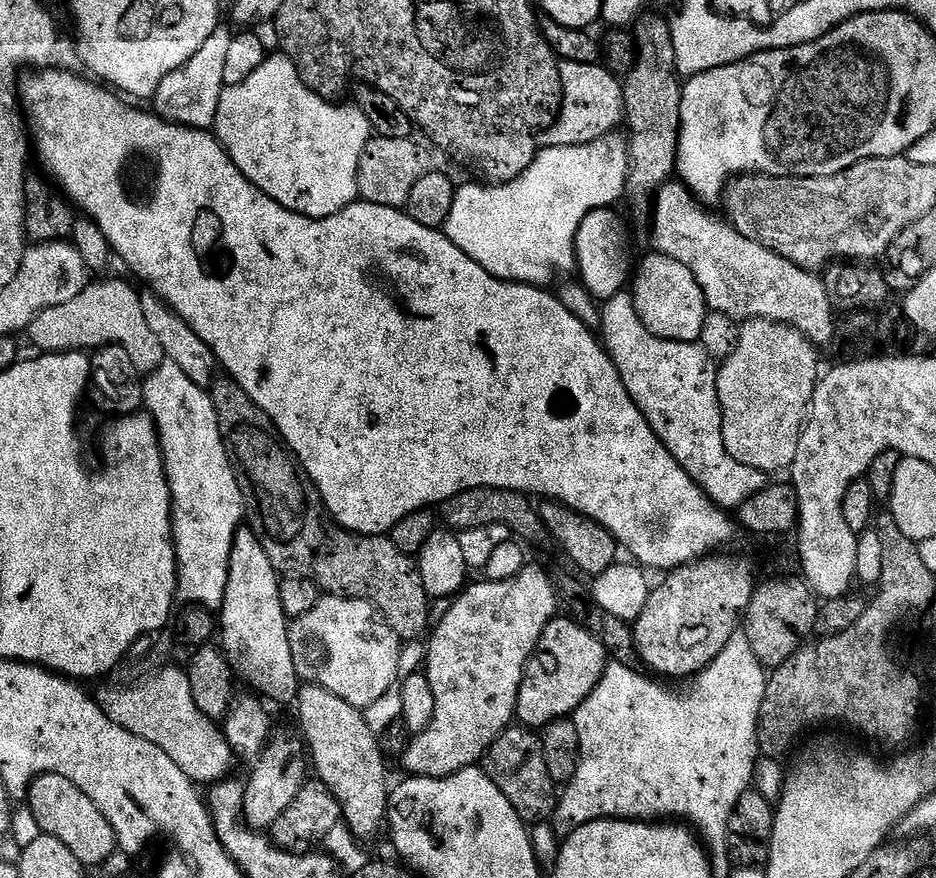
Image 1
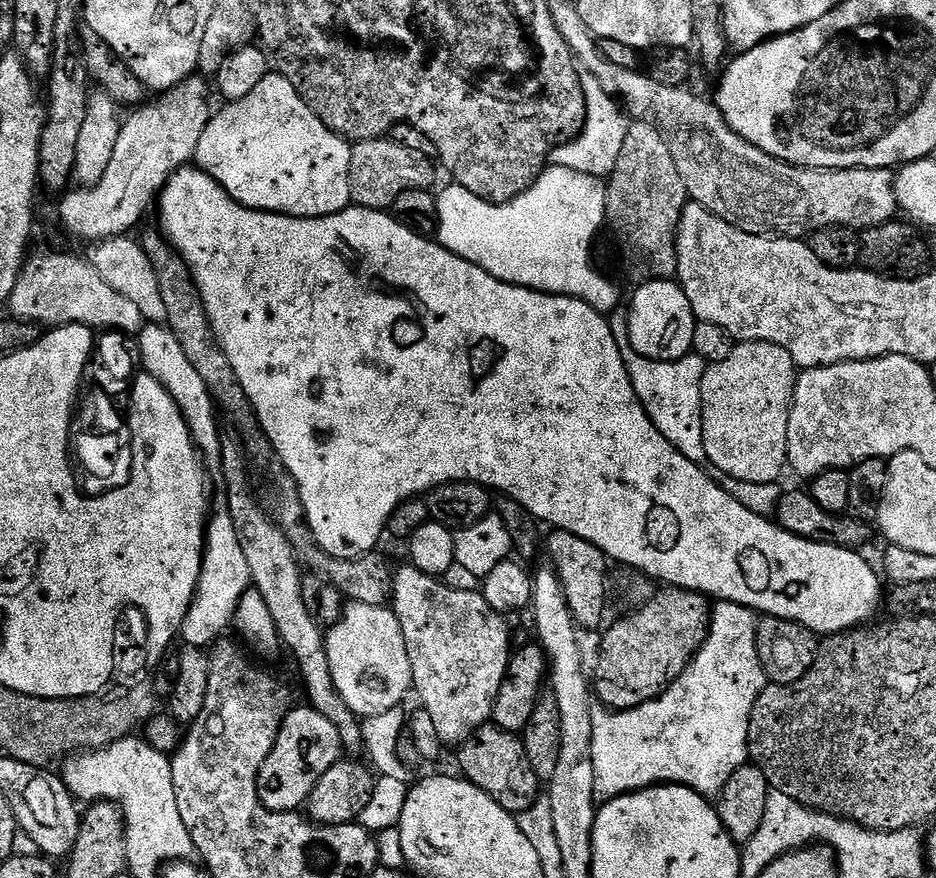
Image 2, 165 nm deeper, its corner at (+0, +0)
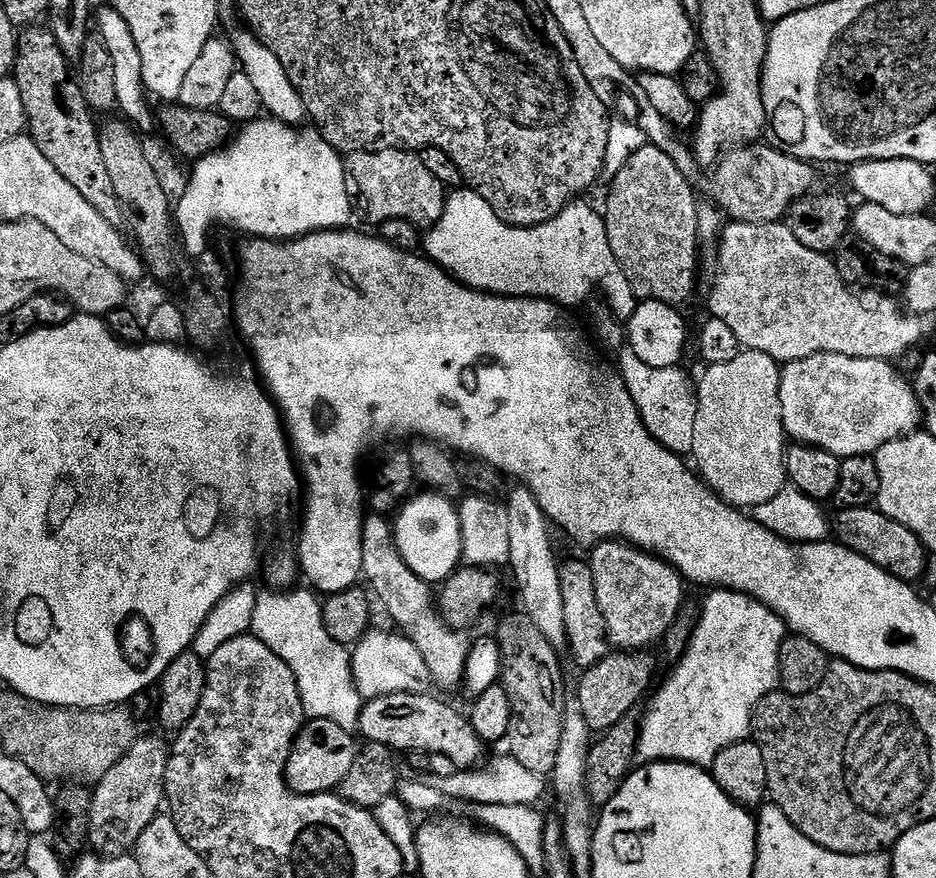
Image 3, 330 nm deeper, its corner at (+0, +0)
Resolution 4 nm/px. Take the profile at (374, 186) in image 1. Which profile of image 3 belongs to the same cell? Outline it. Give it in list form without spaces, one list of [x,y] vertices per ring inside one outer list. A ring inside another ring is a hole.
[[[387,148],[385,152],[350,152],[344,161],[346,190],[355,211],[373,226],[387,220],[406,220],[421,230],[427,230],[442,218],[446,189],[420,161],[419,155],[408,150]]]

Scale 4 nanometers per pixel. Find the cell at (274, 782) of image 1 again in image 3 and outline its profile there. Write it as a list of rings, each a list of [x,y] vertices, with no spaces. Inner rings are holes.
[[[308,720],[292,744],[292,753],[288,756],[284,777],[292,792],[303,796],[313,796],[323,792],[335,793],[340,784],[350,774],[354,758],[358,751],[357,737],[342,730],[338,722]]]

